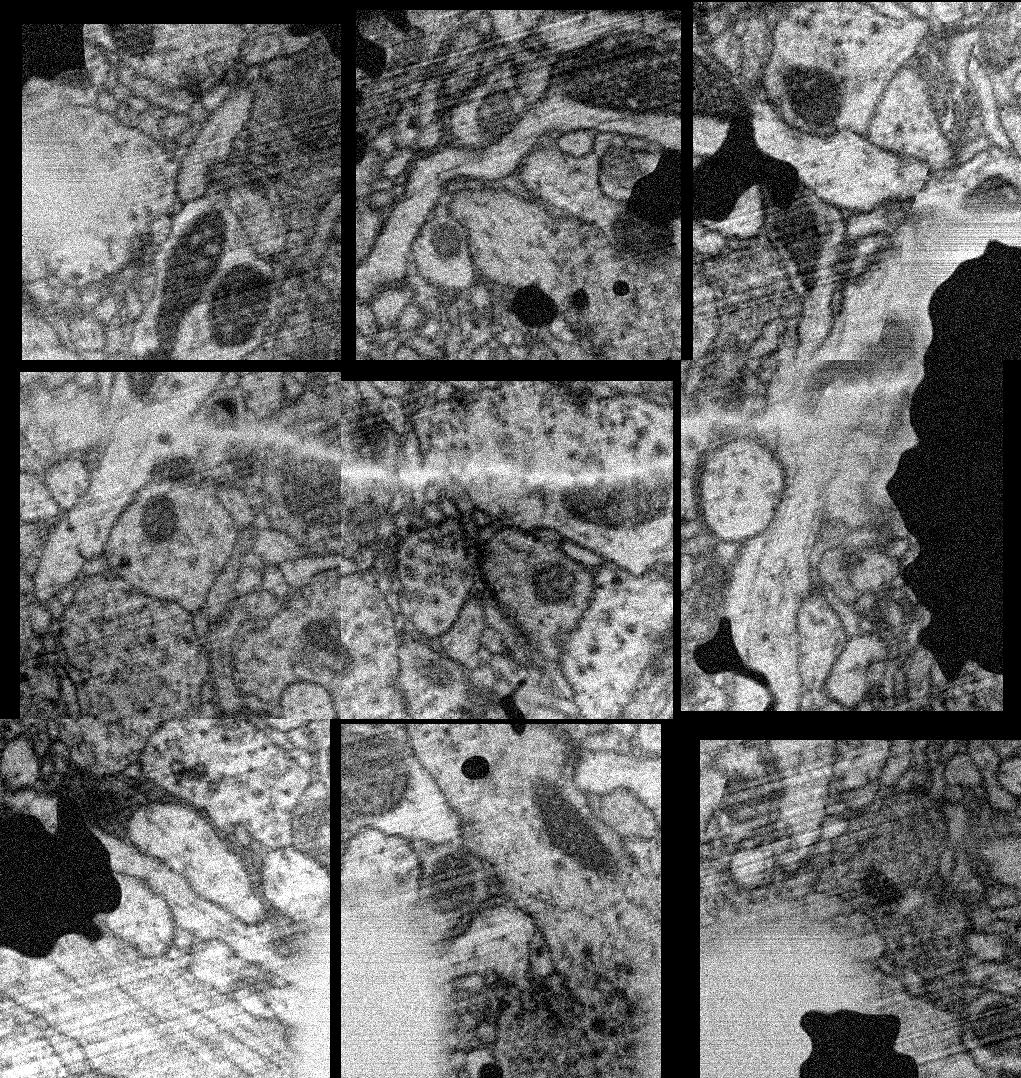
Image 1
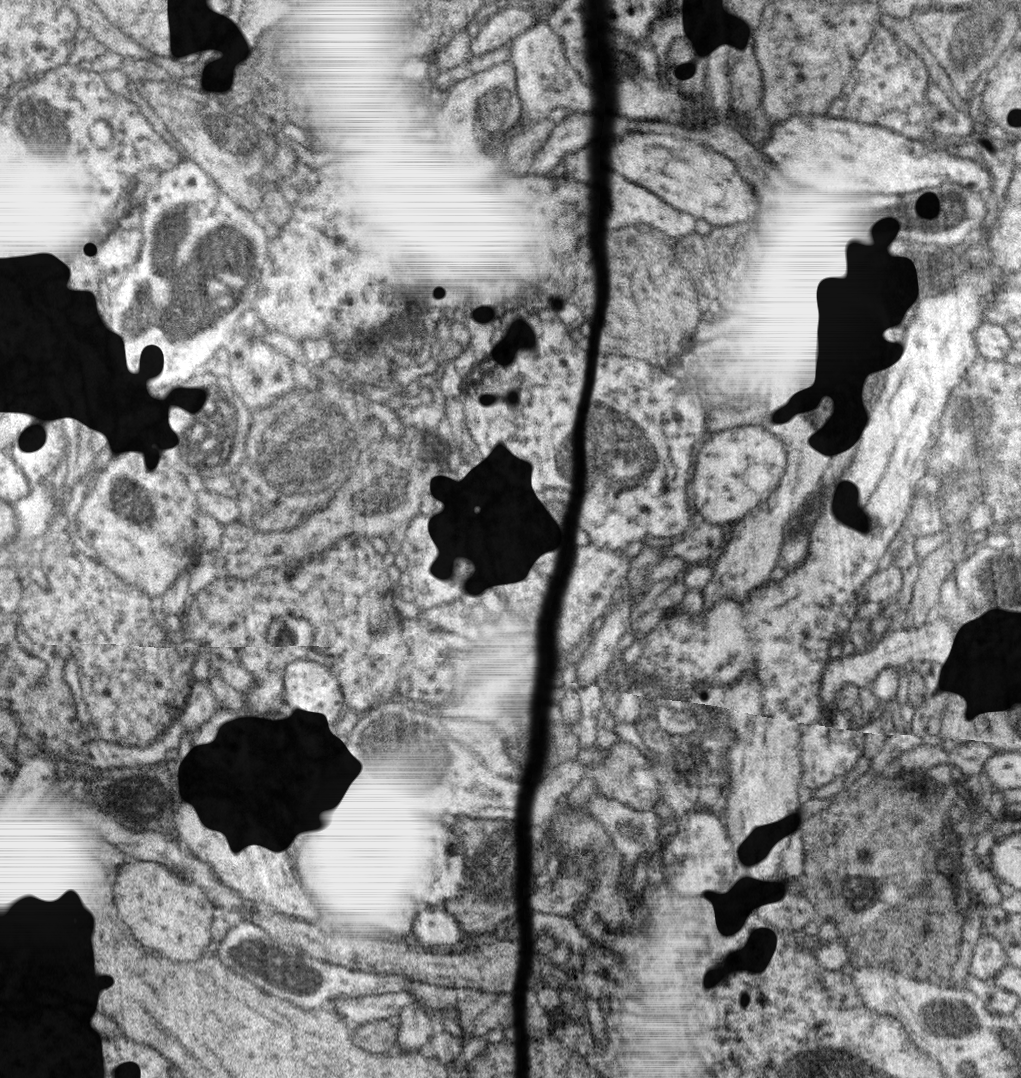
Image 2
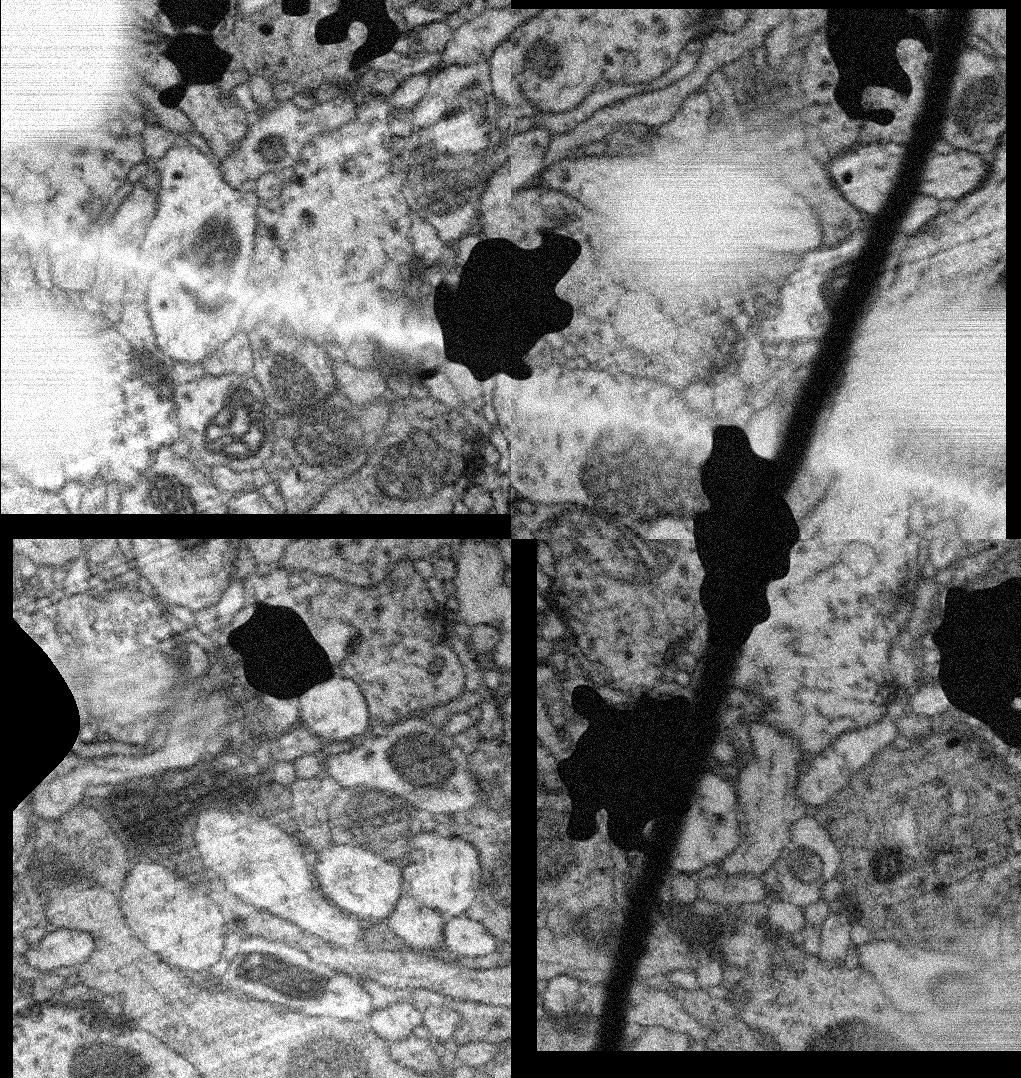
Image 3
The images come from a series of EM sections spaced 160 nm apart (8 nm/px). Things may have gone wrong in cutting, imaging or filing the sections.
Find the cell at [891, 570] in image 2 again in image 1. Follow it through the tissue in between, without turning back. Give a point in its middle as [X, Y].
[874, 568]

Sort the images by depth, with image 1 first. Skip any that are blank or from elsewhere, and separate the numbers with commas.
1, 2, 3

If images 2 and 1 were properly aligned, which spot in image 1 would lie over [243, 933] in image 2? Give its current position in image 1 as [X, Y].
[208, 947]

